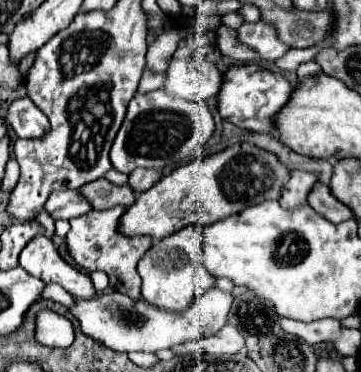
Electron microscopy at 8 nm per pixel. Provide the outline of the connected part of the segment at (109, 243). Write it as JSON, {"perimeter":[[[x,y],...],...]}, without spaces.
{"perimeter":[[[114,206],[110,210],[92,210],[86,216],[78,216],[70,220],[70,232],[66,236],[66,244],[68,244],[70,256],[78,262],[78,266],[82,266],[88,272],[92,270],[106,272],[110,278],[110,286],[116,292],[134,296],[138,300],[140,298],[140,276],[136,272],[136,264],[144,256],[144,252],[152,246],[152,238],[150,236],[134,236],[134,238],[122,236],[118,232],[118,222],[124,210],[126,208],[122,206]]]}

